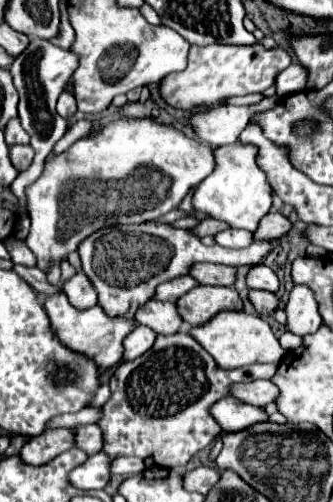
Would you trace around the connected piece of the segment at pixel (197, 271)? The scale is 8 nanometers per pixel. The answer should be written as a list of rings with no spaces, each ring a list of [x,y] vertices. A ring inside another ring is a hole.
[[[196,263],[190,267],[190,275],[200,285],[232,285],[236,269],[228,265],[214,265],[214,263]]]

